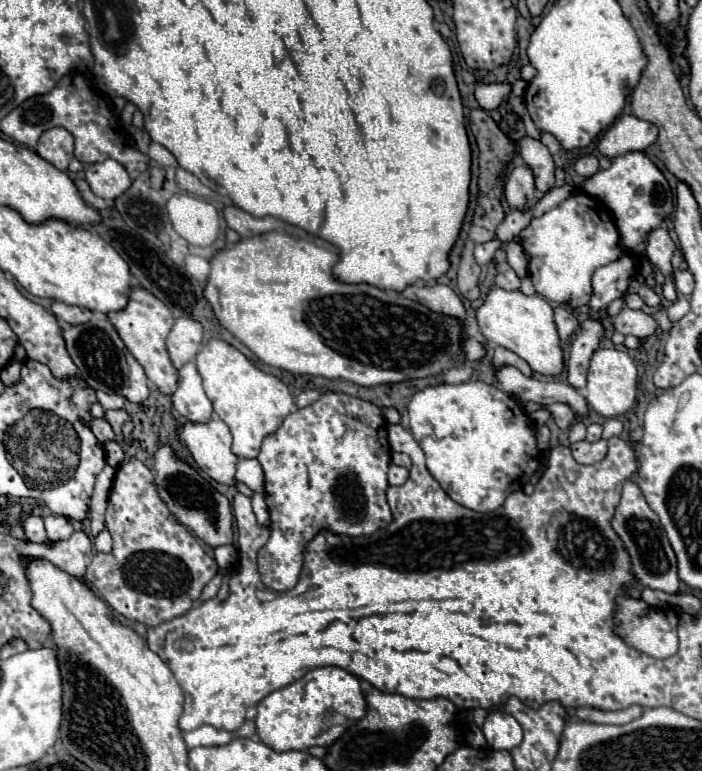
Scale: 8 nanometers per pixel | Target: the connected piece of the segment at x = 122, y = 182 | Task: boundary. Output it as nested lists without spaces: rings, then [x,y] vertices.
[[[115,160],[89,164],[85,168],[85,180],[91,186],[93,194],[101,196],[103,200],[115,200],[131,186],[127,170]]]

